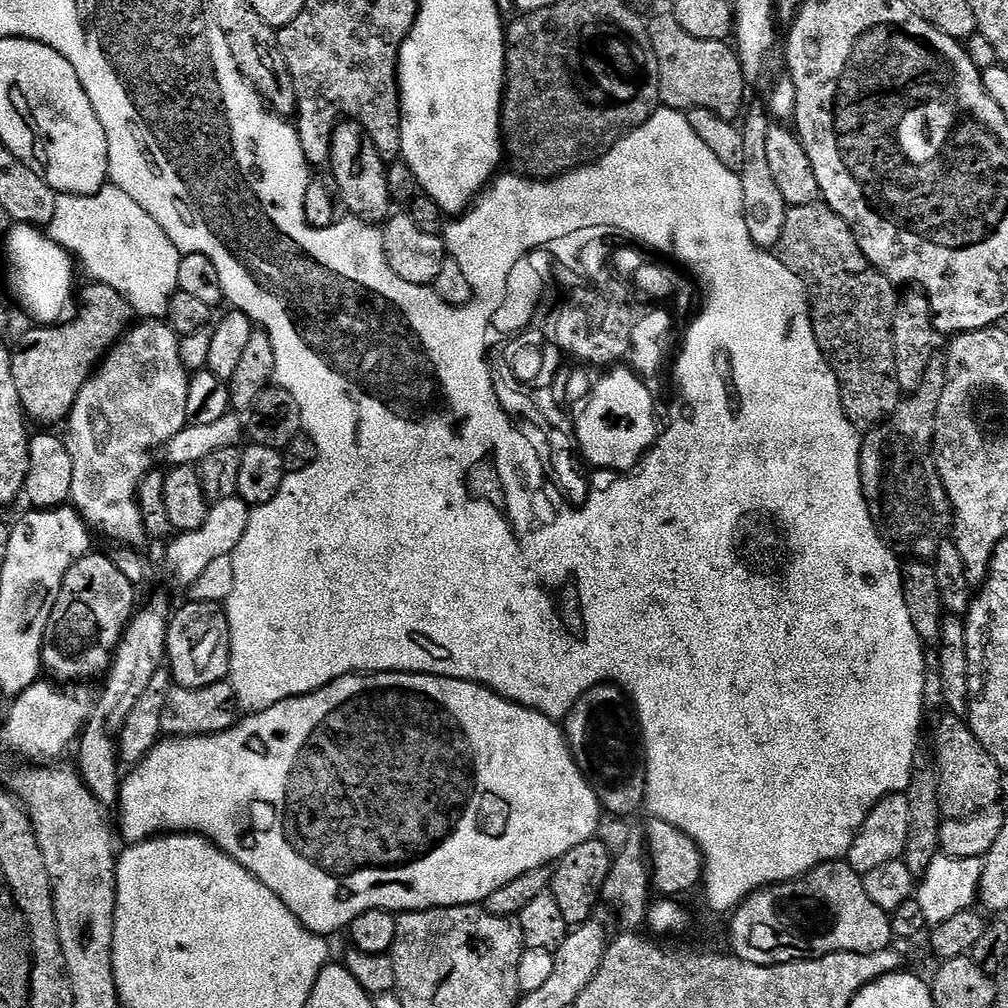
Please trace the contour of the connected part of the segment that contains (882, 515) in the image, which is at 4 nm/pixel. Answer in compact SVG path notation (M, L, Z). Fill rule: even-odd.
M933 358L926 366L926 374L920 385L901 399L900 404L888 419L863 433L860 445L860 481L870 510L870 518L880 531L880 537L893 552L916 562L933 559L950 528L952 506L942 486L942 478L936 473L936 460L932 457L932 437L936 434L936 411L942 398L942 390L950 383L946 364L940 358Z

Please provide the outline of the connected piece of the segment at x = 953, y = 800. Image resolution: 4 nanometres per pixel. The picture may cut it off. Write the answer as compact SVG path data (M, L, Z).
M944 714L936 724L936 733L933 734L932 740L936 743L934 771L938 777L936 785L941 817L961 820L973 816L975 812L985 812L987 808L997 807L1001 803L1000 791L1004 788L1005 777L994 758L986 754L982 742L974 738L974 734L961 717Z

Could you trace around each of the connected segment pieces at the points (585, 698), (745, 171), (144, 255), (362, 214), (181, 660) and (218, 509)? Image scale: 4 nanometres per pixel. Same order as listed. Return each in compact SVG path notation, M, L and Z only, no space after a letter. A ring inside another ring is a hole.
M596 684L586 694L578 698L578 702L568 711L562 727L568 737L568 747L572 749L572 757L586 782L594 790L601 809L614 816L631 817L631 812L643 809L648 795L648 766L644 759L643 747L628 748L623 736L637 735L638 724L636 713L621 688L615 684Z
M751 107L747 109L747 112L749 111L748 117L746 117L747 112L746 115L743 117L743 120L744 119L745 120L744 120L744 124L742 123L742 131L744 134L744 149L746 150L746 158L744 159L744 164L743 166L741 166L738 173L740 177L740 181L742 182L742 214L746 218L746 230L750 230L750 238L753 240L753 242L756 243L756 247L763 248L765 250L772 250L775 249L777 245L779 245L780 239L782 238L782 226L786 226L786 214L788 213L789 207L788 207L788 203L785 202L784 199L782 198L782 193L778 191L778 182L774 182L774 174L771 173L770 166L768 165L766 159L766 134L768 133L770 127L769 117L766 115L766 112L765 112L766 117L764 117L764 112L760 108L752 108L752 109L750 108Z
M113 184L90 196L59 195L47 233L82 264L95 283L117 290L141 319L163 319L169 298L178 290L182 253L170 242L162 226L134 198Z
M341 119L334 130L330 175L336 179L338 187L342 190L345 209L355 219L365 221L372 226L387 221L393 211L392 204L394 205L394 197L388 189L388 168L378 150L372 145L366 130L357 120Z
M192 600L180 609L171 613L168 621L168 654L166 657L167 671L181 688L201 688L214 686L220 680L228 680L232 666L232 639L228 625L228 613L224 604L211 604Z
M235 495L225 500L215 501L209 507L206 522L202 522L202 526L198 526L198 530L190 530L189 532L177 535L167 545L167 547L169 546L169 574L178 583L184 584L184 586L191 586L204 573L206 566L231 557L232 551L238 546L238 542L242 542L242 534L246 534L246 526L249 522L250 505L240 499L239 496Z

